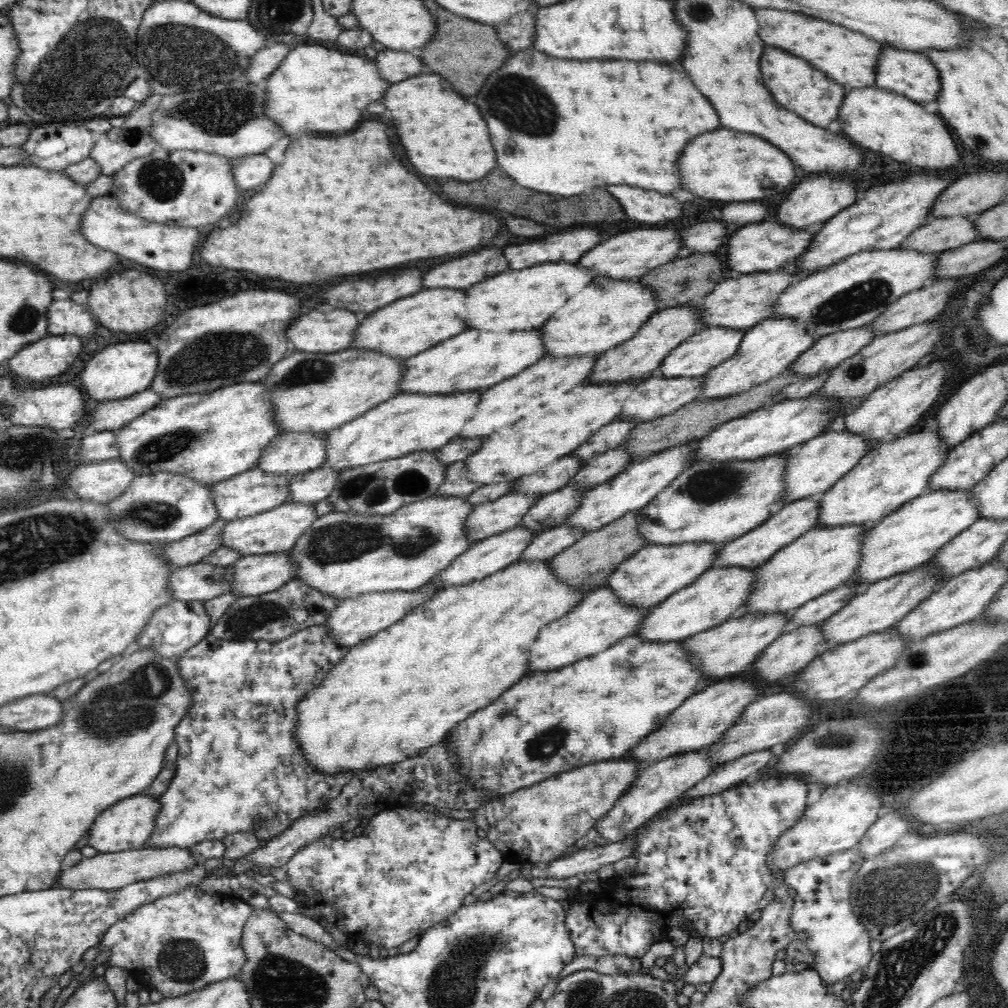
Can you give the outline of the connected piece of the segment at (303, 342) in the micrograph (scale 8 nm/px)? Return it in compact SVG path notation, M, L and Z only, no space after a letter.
M332 310L332 312L326 312L326 314L310 312L310 314L296 318L288 326L286 336L292 342L291 350L322 354L337 353L338 350L344 350L344 348L350 346L352 332L358 328L358 324L360 324L358 318L348 310Z

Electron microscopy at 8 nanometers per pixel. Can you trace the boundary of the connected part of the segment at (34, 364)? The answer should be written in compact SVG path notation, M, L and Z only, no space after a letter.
M77 334L46 336L40 342L34 342L22 352L18 352L8 362L14 374L28 380L42 380L66 372L80 350L82 338Z

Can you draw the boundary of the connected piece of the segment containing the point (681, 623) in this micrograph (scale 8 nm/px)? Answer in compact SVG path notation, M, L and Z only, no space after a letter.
M709 567L686 588L672 593L666 600L649 609L631 636L644 642L682 643L699 632L720 626L737 613L750 592L754 571L748 569Z

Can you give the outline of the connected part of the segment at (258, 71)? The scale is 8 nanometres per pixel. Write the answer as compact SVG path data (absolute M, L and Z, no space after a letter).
M284 42L263 48L253 58L251 67L247 72L247 79L256 83L269 79L282 62L286 60L291 50L292 46Z

